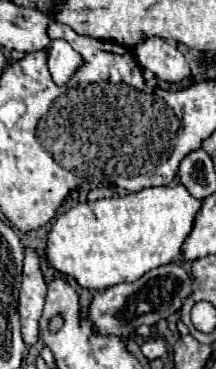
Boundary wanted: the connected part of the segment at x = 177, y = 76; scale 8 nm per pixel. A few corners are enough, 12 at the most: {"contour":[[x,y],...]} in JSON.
{"contour":[[158,36],[136,44],[134,58],[156,78],[190,76],[178,44]]}

